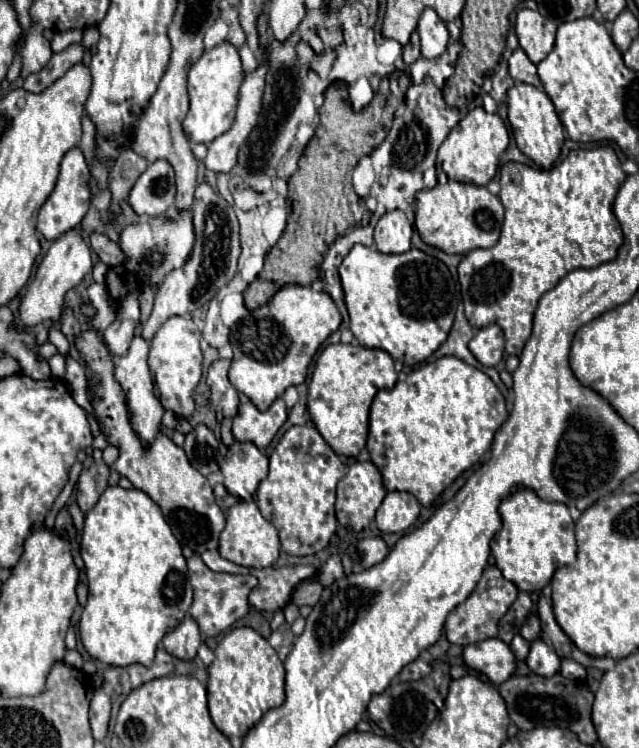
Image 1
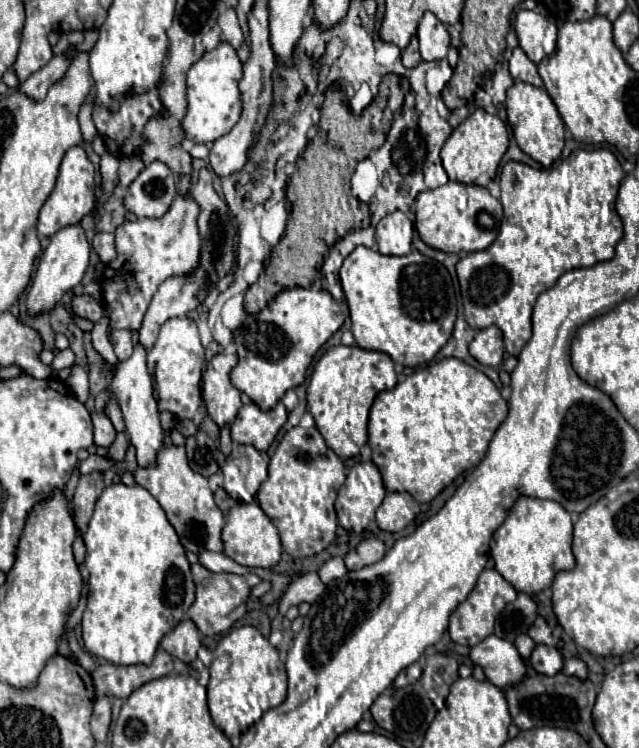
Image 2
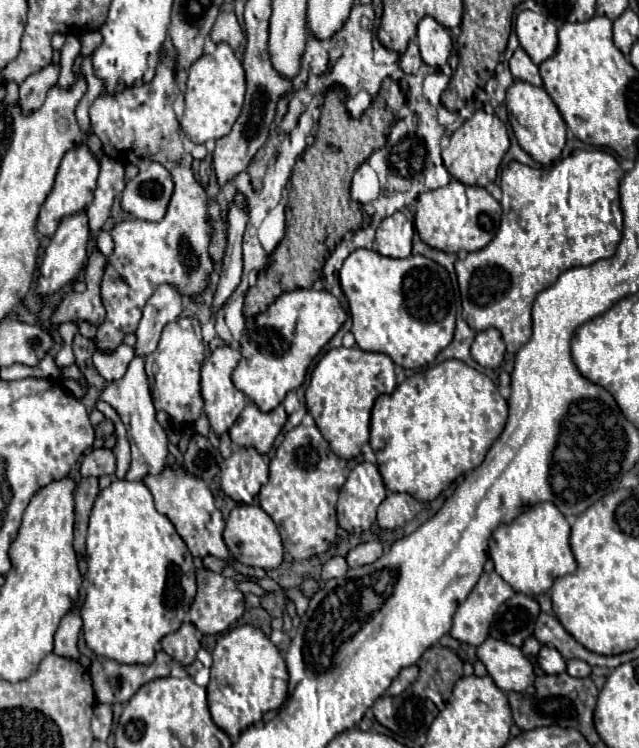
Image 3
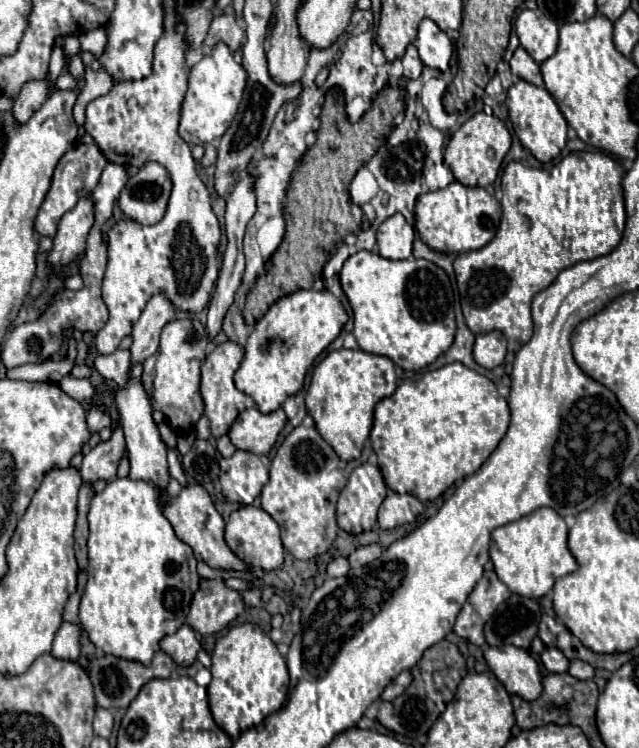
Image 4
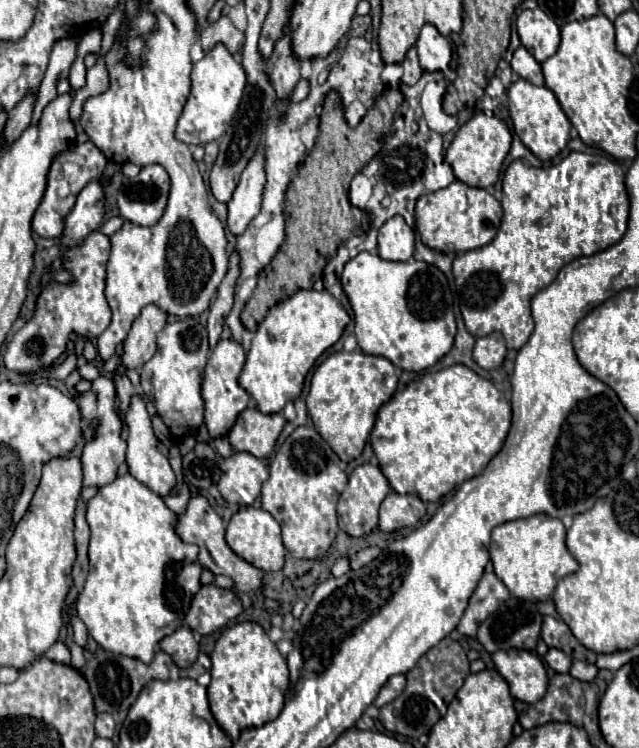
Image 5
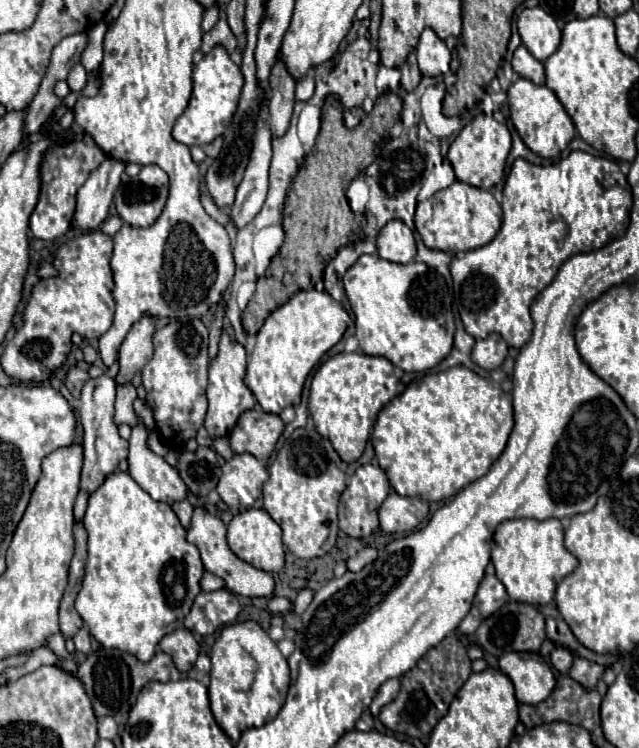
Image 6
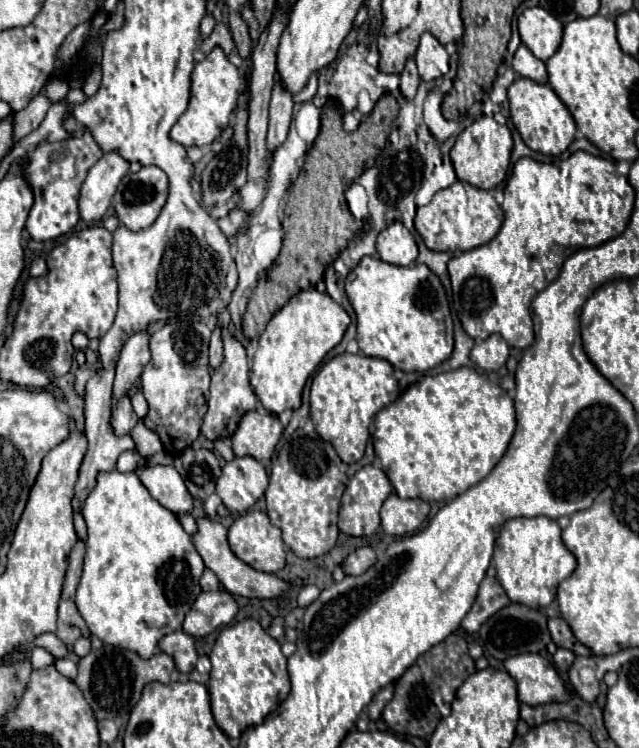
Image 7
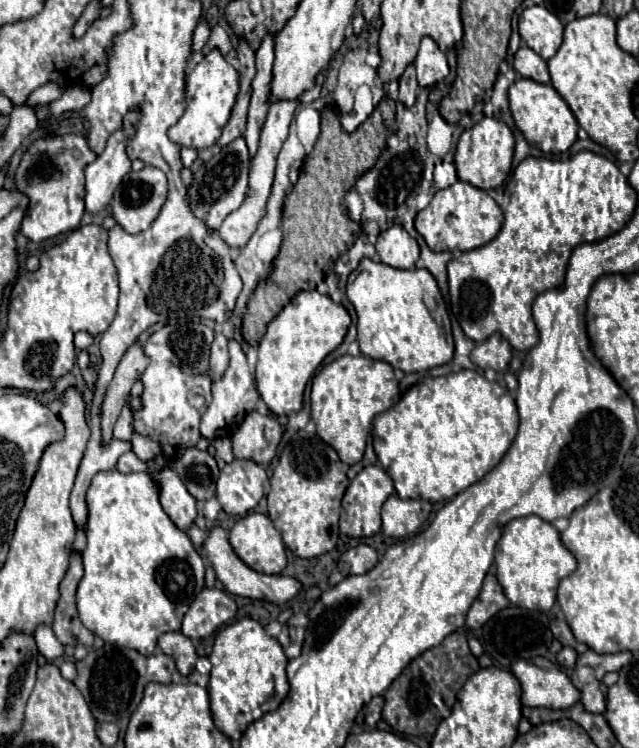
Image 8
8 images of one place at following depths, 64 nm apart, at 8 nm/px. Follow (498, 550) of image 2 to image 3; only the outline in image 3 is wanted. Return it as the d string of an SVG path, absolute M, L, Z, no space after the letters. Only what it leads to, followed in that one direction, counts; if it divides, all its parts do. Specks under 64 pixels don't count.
M542 502L528 512L514 518L510 524L498 526L492 534L496 548L492 550L492 560L496 572L508 582L516 592L528 596L540 596L548 592L558 576L576 570L576 560L572 556L568 538L570 526L560 510L552 502Z

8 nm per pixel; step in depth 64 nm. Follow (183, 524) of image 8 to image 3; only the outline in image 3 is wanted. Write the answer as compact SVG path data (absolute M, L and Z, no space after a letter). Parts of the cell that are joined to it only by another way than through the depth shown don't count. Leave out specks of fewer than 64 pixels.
M134 356L130 362L126 374L118 380L108 384L108 388L100 394L104 402L108 402L116 412L120 414L124 426L126 426L126 436L132 448L132 464L126 474L126 480L142 480L144 476L152 474L158 476L166 468L166 456L168 456L168 440L164 434L164 428L156 422L156 410L152 404L150 388L148 388L148 378L144 374L144 360L140 356Z

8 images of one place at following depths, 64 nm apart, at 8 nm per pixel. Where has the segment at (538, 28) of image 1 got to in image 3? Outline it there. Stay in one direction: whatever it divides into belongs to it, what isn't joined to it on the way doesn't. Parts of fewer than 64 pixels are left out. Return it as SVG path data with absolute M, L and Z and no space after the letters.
M522 10L516 16L514 24L516 34L518 34L518 24L520 24L520 46L532 58L532 62L540 64L556 52L558 28L548 18L544 18L544 14Z

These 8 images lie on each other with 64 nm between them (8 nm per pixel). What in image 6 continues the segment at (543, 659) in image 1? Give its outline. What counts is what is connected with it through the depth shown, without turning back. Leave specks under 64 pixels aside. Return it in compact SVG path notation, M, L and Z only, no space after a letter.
M556 648L556 650L550 654L550 662L552 662L552 666L554 666L560 674L566 674L566 672L570 670L572 660L574 660L574 656L572 656L566 648Z

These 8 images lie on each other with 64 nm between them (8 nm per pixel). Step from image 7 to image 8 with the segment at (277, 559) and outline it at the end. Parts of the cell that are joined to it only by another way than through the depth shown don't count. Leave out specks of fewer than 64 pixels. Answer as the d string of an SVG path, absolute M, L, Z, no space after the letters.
M260 512L240 518L230 530L234 552L252 570L262 574L280 574L286 568L286 548L272 520Z

